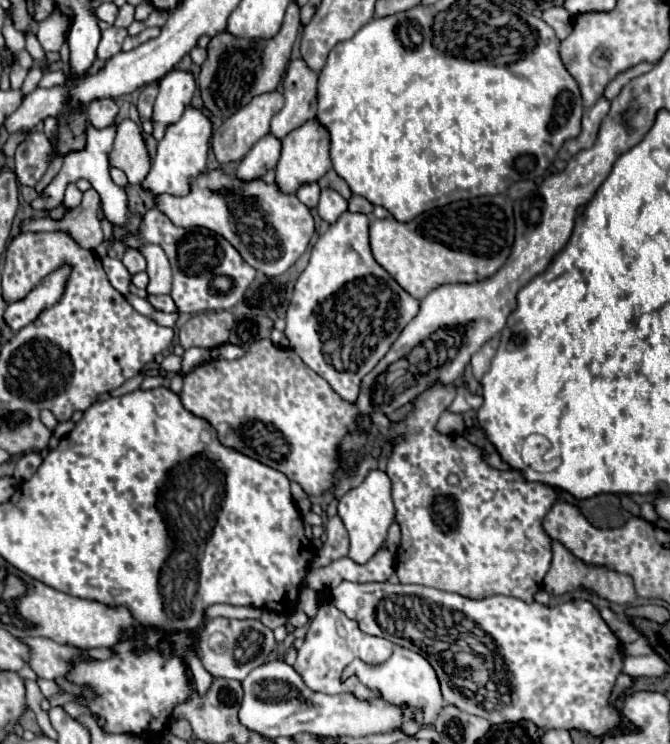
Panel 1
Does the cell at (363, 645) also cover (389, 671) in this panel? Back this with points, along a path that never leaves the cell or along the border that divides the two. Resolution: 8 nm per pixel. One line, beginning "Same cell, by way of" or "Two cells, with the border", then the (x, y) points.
Two cells, with the border (347, 668), (347, 665), (350, 665), (355, 659), (360, 659), (367, 665), (383, 664), (393, 654), (393, 649), (395, 648), (395, 645)

